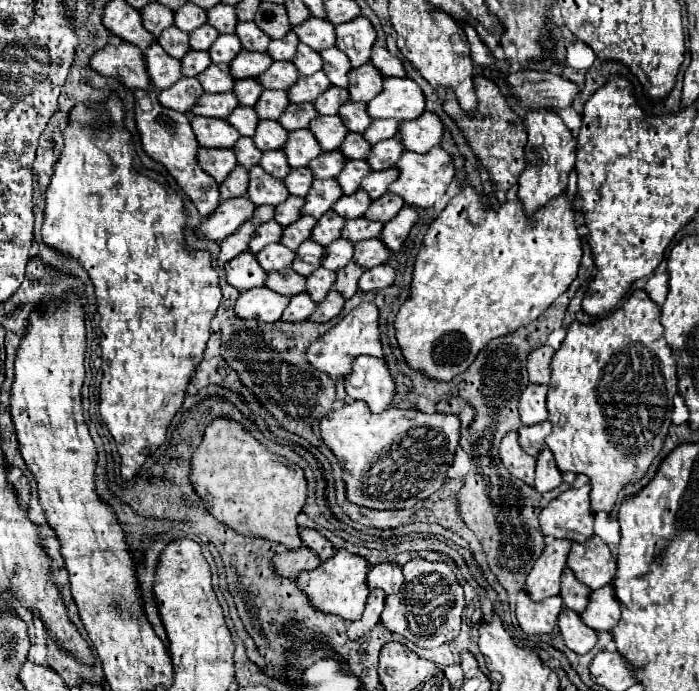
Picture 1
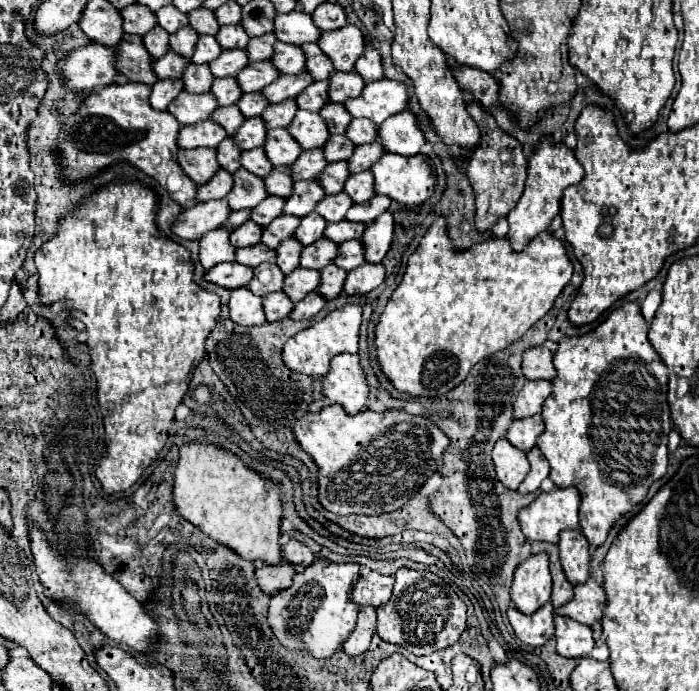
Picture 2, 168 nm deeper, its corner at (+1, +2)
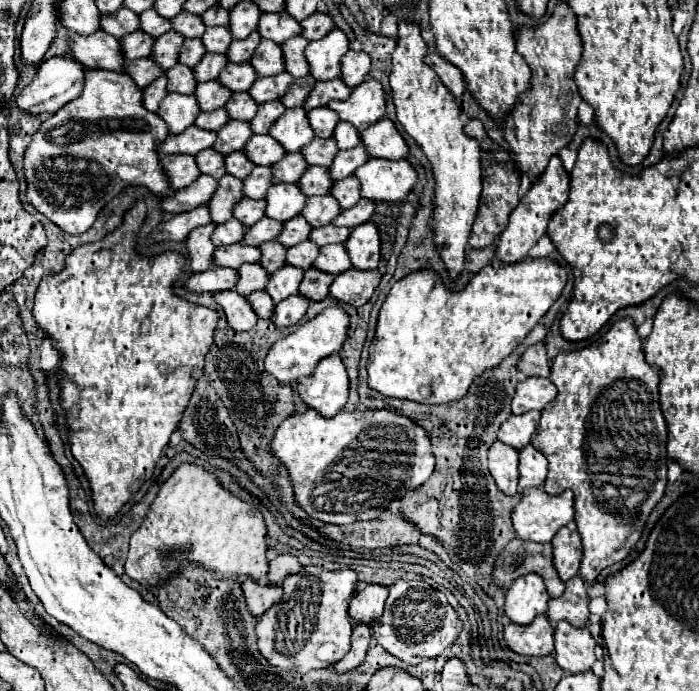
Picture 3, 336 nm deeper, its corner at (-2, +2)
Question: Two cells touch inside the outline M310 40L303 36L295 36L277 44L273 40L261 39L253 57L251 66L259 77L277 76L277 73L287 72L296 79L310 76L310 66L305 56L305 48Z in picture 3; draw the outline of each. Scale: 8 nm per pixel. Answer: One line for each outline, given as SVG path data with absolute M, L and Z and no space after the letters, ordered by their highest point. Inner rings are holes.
M295 36L280 44L282 55L285 55L285 70L296 79L310 76L310 66L305 56L305 48L310 40Z
M261 39L253 57L250 57L251 66L259 77L277 76L277 73L285 72L285 55L277 42Z

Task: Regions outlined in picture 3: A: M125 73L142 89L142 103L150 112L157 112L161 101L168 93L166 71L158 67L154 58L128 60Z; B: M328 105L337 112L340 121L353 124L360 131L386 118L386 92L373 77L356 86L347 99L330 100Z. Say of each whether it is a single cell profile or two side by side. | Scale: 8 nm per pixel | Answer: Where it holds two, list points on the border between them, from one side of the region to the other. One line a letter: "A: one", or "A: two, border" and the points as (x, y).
A: two, border (165, 75), (159, 75), (141, 88)
B: one

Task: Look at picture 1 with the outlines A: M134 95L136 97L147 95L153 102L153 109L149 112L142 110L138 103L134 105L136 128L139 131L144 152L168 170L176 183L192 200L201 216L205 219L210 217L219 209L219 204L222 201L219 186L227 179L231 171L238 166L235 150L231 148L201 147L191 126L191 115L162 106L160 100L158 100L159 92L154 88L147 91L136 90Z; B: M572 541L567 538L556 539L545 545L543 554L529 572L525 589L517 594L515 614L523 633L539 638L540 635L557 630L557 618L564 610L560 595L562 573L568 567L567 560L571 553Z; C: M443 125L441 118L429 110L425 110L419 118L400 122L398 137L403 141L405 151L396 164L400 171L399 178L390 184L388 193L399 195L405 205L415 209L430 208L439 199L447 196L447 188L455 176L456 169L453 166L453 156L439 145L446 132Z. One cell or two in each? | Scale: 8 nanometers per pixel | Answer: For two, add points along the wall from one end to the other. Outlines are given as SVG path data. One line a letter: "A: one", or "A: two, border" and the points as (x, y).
A: two, border (202, 147), (197, 153), (198, 161), (220, 184)
B: two, border (523, 589), (537, 601), (551, 595), (559, 595)
C: two, border (438, 145), (431, 147), (425, 153), (417, 153), (410, 149), (405, 150)

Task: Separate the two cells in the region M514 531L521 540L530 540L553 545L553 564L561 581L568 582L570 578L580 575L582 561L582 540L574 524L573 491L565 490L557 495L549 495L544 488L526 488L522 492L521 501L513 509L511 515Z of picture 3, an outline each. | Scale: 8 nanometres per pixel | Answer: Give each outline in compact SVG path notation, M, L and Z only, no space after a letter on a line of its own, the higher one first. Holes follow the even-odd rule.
M526 488L522 492L521 501L513 509L511 515L514 531L521 540L539 543L550 543L557 531L564 526L572 525L575 521L573 491L565 490L557 495L549 495L544 488Z
M575 524L557 531L550 544L553 545L553 564L561 581L580 575L582 561L582 540Z

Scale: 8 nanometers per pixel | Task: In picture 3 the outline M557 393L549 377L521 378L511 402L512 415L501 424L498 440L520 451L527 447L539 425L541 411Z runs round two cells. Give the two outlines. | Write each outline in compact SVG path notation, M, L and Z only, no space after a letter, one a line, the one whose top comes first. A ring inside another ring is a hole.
M542 377L521 378L513 395L512 415L530 411L542 411L549 402L556 398L558 390L551 379Z
M530 411L525 414L511 415L505 423L501 424L498 440L520 450L527 447L539 425L541 411Z

